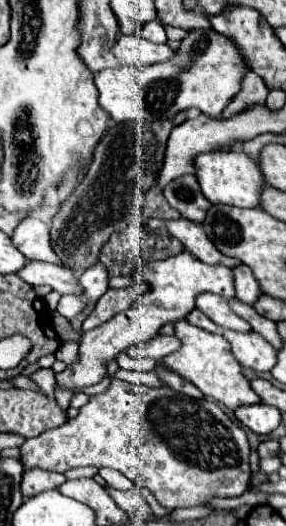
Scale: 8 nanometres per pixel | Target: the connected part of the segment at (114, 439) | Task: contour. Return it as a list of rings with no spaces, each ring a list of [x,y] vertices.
[[[111,379],[111,385],[105,393],[89,397],[89,403],[81,407],[75,419],[67,419],[65,425],[25,441],[19,451],[25,469],[47,469],[57,473],[65,473],[71,467],[83,465],[115,469],[135,485],[149,489],[155,499],[169,509],[203,505],[211,497],[239,497],[249,489],[251,481],[247,435],[223,413],[215,401],[191,399],[169,387],[151,389],[121,379]]]

